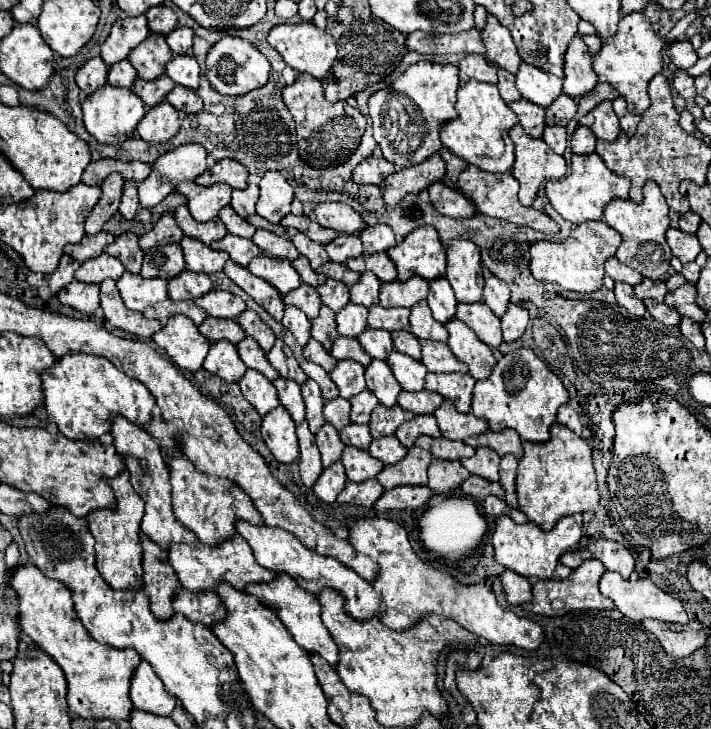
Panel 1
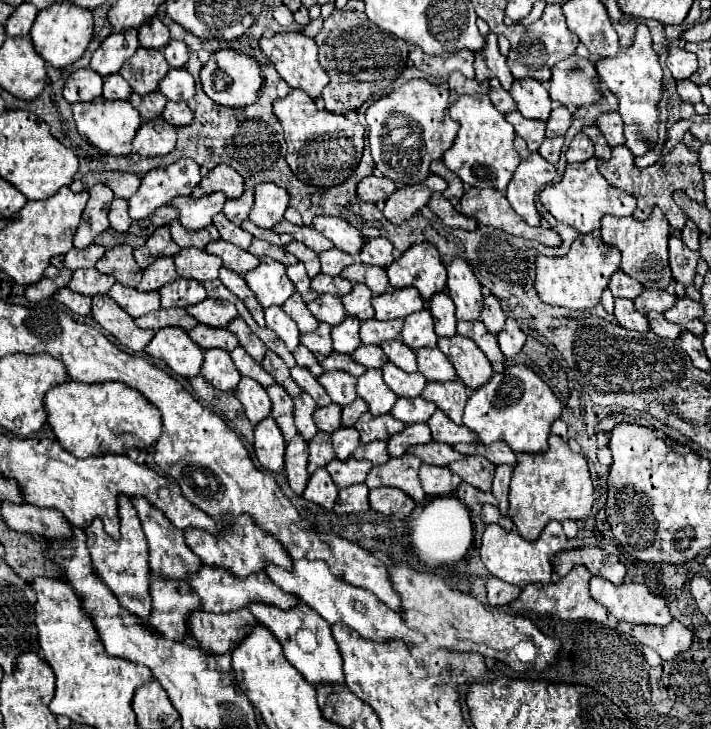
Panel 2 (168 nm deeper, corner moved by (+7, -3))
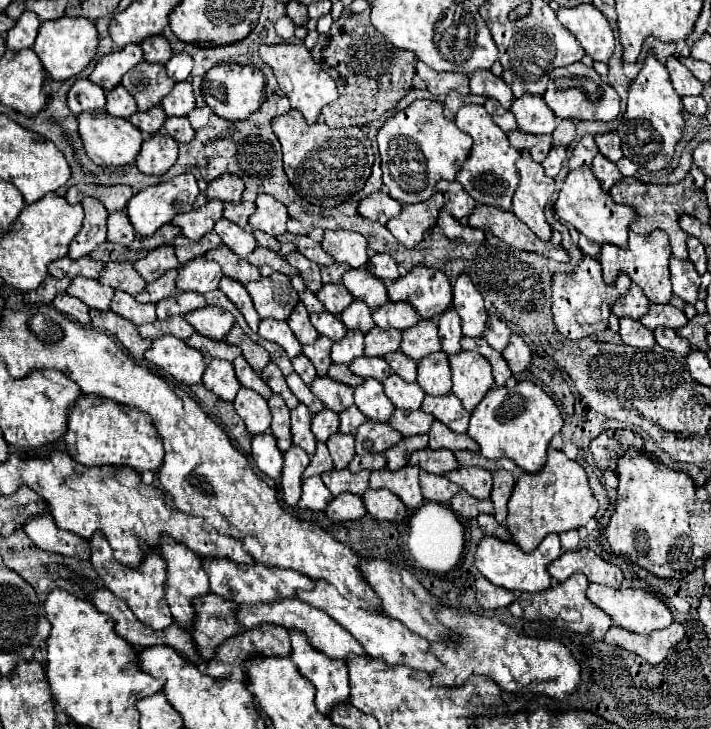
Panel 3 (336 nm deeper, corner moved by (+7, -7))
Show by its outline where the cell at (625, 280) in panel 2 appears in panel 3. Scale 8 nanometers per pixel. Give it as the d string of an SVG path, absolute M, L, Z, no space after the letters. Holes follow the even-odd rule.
M630 287L628 295L622 297L614 307L612 313L622 319L622 317L630 317L630 319L642 319L650 309L650 301L646 299L646 295L640 291L640 287Z

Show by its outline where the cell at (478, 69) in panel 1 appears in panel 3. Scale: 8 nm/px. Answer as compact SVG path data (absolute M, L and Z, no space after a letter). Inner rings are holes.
M450 91L450 93L446 95L446 99L444 99L444 115L446 115L448 119L454 119L456 111L458 111L462 105L466 105L468 99L470 99L470 95L464 97L464 95L460 95L458 91Z

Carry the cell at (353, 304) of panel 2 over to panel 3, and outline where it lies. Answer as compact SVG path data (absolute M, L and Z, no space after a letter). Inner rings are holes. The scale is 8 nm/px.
M354 299L352 305L340 315L342 323L346 329L358 329L362 333L368 333L374 327L374 321L370 317L370 309L366 307L366 303Z

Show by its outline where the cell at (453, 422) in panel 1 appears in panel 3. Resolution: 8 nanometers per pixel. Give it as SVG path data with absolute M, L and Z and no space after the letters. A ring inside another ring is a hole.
M440 421L432 423L432 427L428 431L428 437L430 437L430 447L432 449L450 449L450 451L468 449L468 451L480 451L480 445L474 439L470 439L466 433L460 435L460 433L450 431Z

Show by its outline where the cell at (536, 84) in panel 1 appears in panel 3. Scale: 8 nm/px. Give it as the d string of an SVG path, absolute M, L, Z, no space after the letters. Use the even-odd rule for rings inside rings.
M524 95L514 99L510 109L518 121L518 129L532 135L550 135L556 129L556 115L540 95Z

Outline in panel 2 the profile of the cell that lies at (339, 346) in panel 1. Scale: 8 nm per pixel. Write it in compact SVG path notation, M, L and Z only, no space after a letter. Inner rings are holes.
M332 351L332 353L328 355L328 359L324 359L322 367L324 367L326 371L332 371L332 369L348 371L348 373L350 373L350 375L354 375L354 377L360 377L360 375L364 375L364 373L366 373L366 367L364 367L364 365L356 363L354 359L350 359L350 355L336 353L336 351Z

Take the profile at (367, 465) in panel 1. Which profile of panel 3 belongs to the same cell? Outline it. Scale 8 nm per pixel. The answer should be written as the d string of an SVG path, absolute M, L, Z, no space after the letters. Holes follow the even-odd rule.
M332 469L326 471L324 475L320 475L324 485L330 489L332 495L340 495L340 493L354 493L354 495L362 495L368 489L368 477L370 471L360 471L360 473L350 473L348 469Z

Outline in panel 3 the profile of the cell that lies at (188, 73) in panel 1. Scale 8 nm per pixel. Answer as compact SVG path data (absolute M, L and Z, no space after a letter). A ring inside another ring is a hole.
M188 81L176 83L172 93L162 99L162 107L168 117L186 117L196 107L192 85Z

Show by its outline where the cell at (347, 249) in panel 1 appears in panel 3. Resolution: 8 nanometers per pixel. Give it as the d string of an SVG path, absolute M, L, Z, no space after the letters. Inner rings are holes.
M334 263L330 267L322 267L322 283L340 283L346 271L348 271L348 263Z

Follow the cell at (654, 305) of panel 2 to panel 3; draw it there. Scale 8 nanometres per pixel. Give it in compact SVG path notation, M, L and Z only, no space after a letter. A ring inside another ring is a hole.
M652 305L650 311L640 319L644 327L654 331L656 327L668 327L668 329L680 329L688 323L684 311L672 307L672 305Z

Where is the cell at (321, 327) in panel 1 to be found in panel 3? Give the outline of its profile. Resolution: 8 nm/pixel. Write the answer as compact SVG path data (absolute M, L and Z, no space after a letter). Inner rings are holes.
M318 337L316 343L302 347L302 353L312 361L312 365L316 367L316 373L320 377L324 377L328 367L332 365L332 361L330 361L330 347L332 347L332 341L324 339L324 337Z

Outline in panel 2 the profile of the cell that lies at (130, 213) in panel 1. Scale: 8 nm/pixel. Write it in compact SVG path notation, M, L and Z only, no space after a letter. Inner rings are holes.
M114 199L112 205L110 205L110 213L108 213L108 219L110 219L110 227L116 229L116 231L128 231L132 219L128 215L128 201L126 199Z

